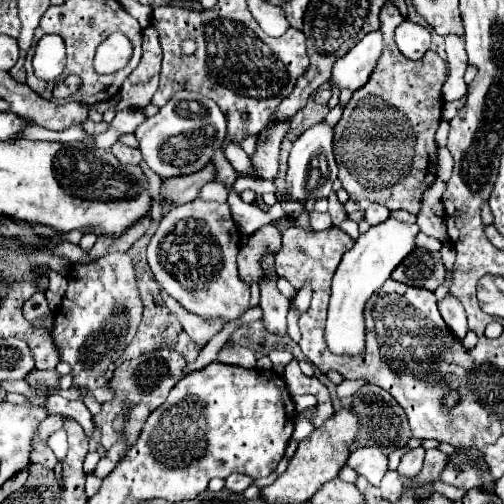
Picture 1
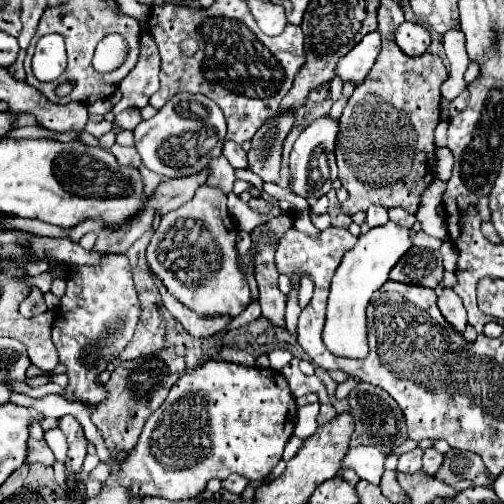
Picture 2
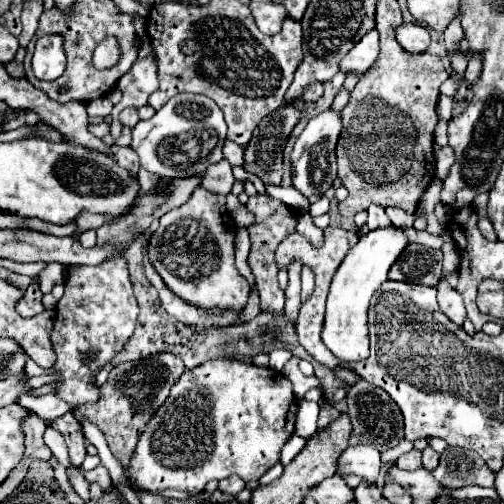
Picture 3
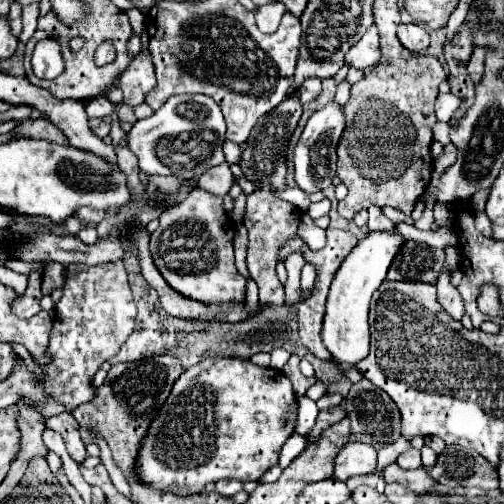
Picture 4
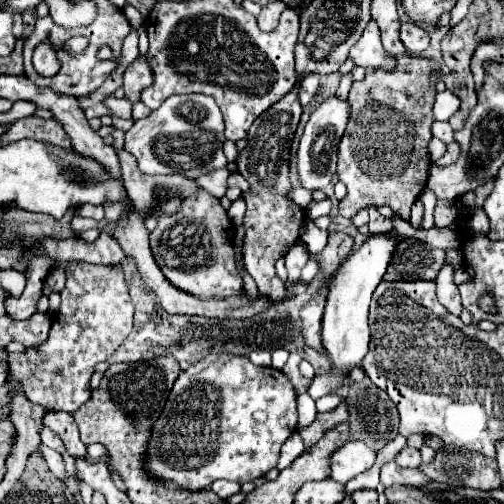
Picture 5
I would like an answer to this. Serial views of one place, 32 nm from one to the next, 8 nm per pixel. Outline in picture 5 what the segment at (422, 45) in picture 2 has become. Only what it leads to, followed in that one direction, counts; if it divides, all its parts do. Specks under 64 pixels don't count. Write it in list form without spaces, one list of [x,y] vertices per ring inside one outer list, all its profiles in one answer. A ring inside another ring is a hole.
[[[412,22],[400,26],[400,40],[412,56],[422,56],[422,52],[430,46],[428,32]]]

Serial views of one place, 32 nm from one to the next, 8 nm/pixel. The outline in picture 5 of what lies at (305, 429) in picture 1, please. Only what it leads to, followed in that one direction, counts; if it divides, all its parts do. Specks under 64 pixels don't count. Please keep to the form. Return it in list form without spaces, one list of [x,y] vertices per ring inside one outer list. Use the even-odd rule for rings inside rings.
[[[304,392],[304,394],[300,394],[297,396],[297,412],[298,416],[298,424],[297,429],[302,429],[302,426],[308,426],[308,424],[312,424],[312,420],[317,416],[317,409],[315,400],[312,400],[312,396],[308,394],[308,392]]]

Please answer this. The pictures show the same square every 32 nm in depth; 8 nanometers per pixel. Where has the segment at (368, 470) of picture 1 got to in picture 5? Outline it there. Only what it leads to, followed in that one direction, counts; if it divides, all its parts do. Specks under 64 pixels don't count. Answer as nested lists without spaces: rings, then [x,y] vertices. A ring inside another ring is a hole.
[[[346,442],[330,454],[330,478],[346,484],[350,478],[368,470],[376,460],[376,452],[364,442]]]

